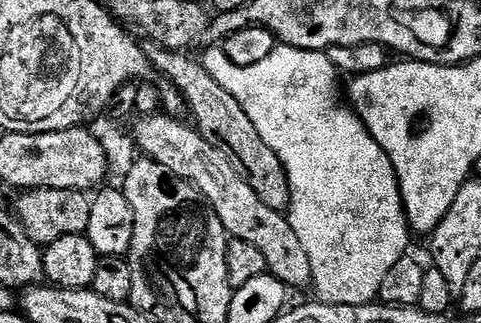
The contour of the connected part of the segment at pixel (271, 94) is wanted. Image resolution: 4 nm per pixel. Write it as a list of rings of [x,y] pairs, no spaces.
[[[279,44],[269,58],[251,66],[237,66],[219,46],[211,46],[201,56],[201,63],[249,114],[257,134],[265,138],[269,150],[281,158],[281,166],[289,178],[291,232],[301,242],[301,250],[309,258],[311,284],[320,301],[337,306],[370,304],[381,290],[381,281],[399,259],[408,255],[413,233],[407,226],[401,190],[389,154],[377,146],[377,138],[369,134],[355,109],[339,101],[340,73],[326,52],[291,48]]]

